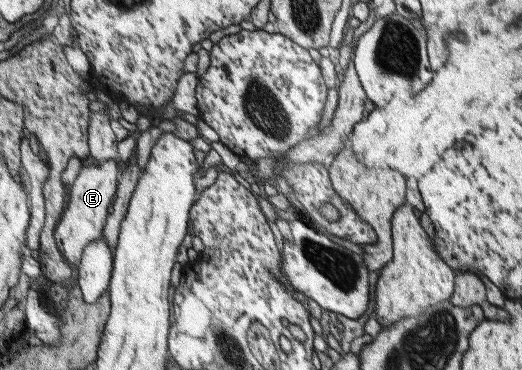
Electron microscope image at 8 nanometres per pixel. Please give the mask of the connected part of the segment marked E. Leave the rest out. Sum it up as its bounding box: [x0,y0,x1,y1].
[58,160,121,267]

